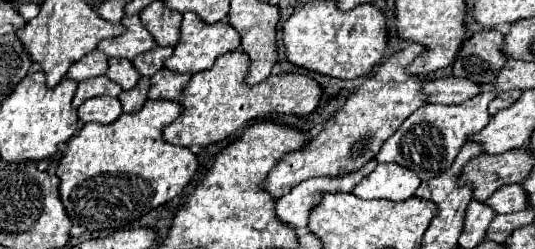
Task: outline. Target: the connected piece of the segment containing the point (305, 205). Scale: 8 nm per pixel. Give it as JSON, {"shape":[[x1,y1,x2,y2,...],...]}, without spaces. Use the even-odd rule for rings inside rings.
{"shape":[[370,159,364,167,338,175,338,177,312,177,296,185,288,195,280,197,276,203,276,215,280,221,294,225,296,229,302,229,308,225,310,211,314,205,322,201,326,193,350,193,366,175,372,173,372,169,378,165,376,159]]}

